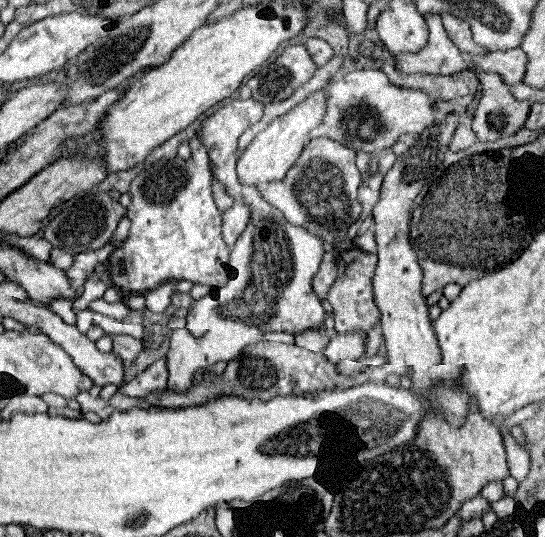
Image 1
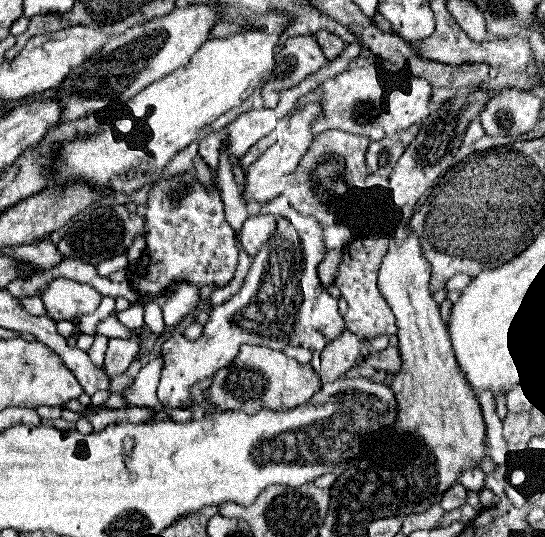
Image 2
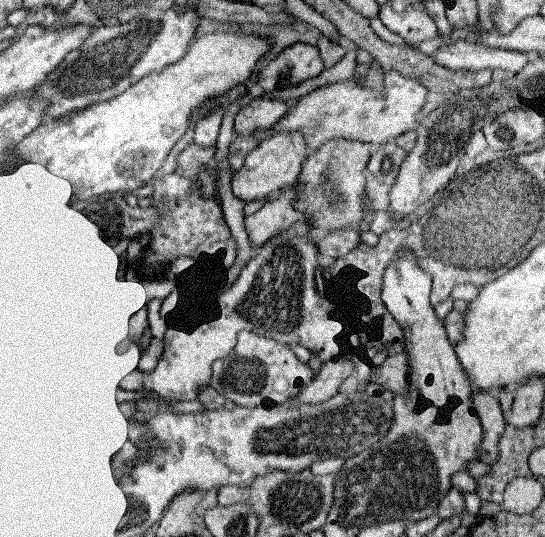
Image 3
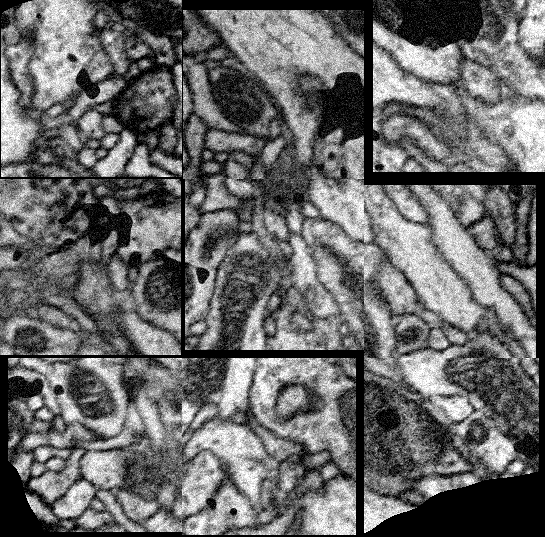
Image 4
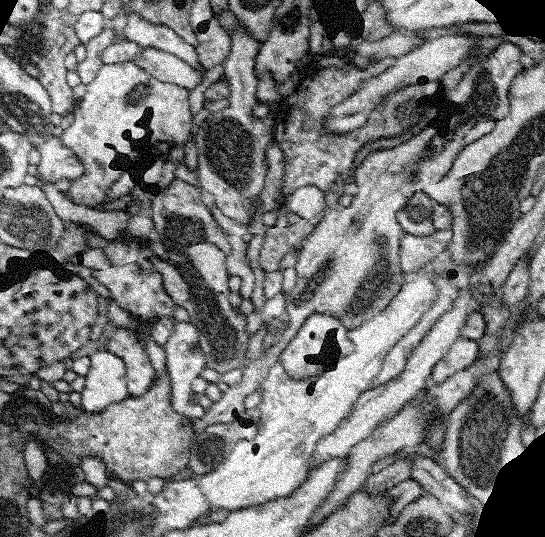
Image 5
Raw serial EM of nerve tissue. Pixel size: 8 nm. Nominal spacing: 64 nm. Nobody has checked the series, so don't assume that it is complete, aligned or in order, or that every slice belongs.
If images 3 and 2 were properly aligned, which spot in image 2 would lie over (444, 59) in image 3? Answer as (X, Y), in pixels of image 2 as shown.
(442, 50)

